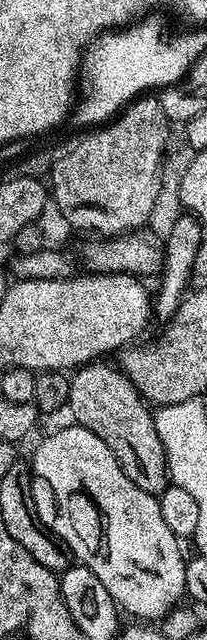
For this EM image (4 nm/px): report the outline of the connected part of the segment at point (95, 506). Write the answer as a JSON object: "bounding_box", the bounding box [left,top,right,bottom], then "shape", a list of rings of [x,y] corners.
{"bounding_box":[31,425,186,621],"shape":[[[70,425],[49,435],[33,451],[31,471],[38,480],[49,483],[53,499],[57,502],[57,536],[73,550],[74,556],[103,581],[107,593],[116,601],[126,616],[134,615],[137,621],[160,621],[186,598],[186,556],[181,556],[182,540],[178,539],[159,513],[158,496],[147,493],[123,473],[115,453],[107,449],[101,438],[91,429]]]}

